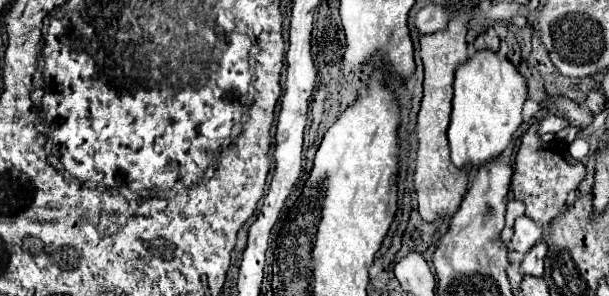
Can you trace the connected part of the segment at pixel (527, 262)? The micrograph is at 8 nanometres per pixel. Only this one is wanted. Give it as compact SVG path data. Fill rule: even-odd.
M540 240L540 242L524 256L524 262L522 262L524 274L542 276L542 274L544 274L544 258L546 258L546 252L548 252L548 244L546 244L546 240Z

